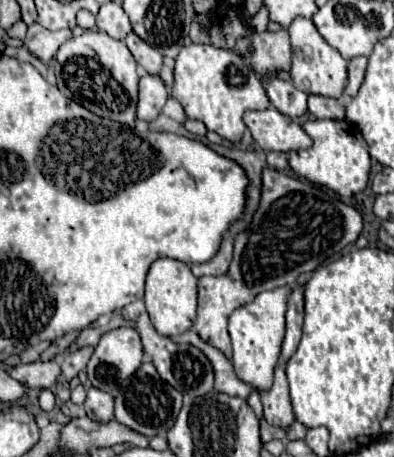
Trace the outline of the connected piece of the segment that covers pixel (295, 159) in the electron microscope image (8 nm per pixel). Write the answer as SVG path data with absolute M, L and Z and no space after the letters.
M308 120L304 124L306 134L314 140L314 144L308 150L298 150L288 154L290 168L320 186L326 186L334 190L340 196L354 196L362 192L368 184L370 174L370 156L368 156L368 144L360 136L358 128L346 120Z

